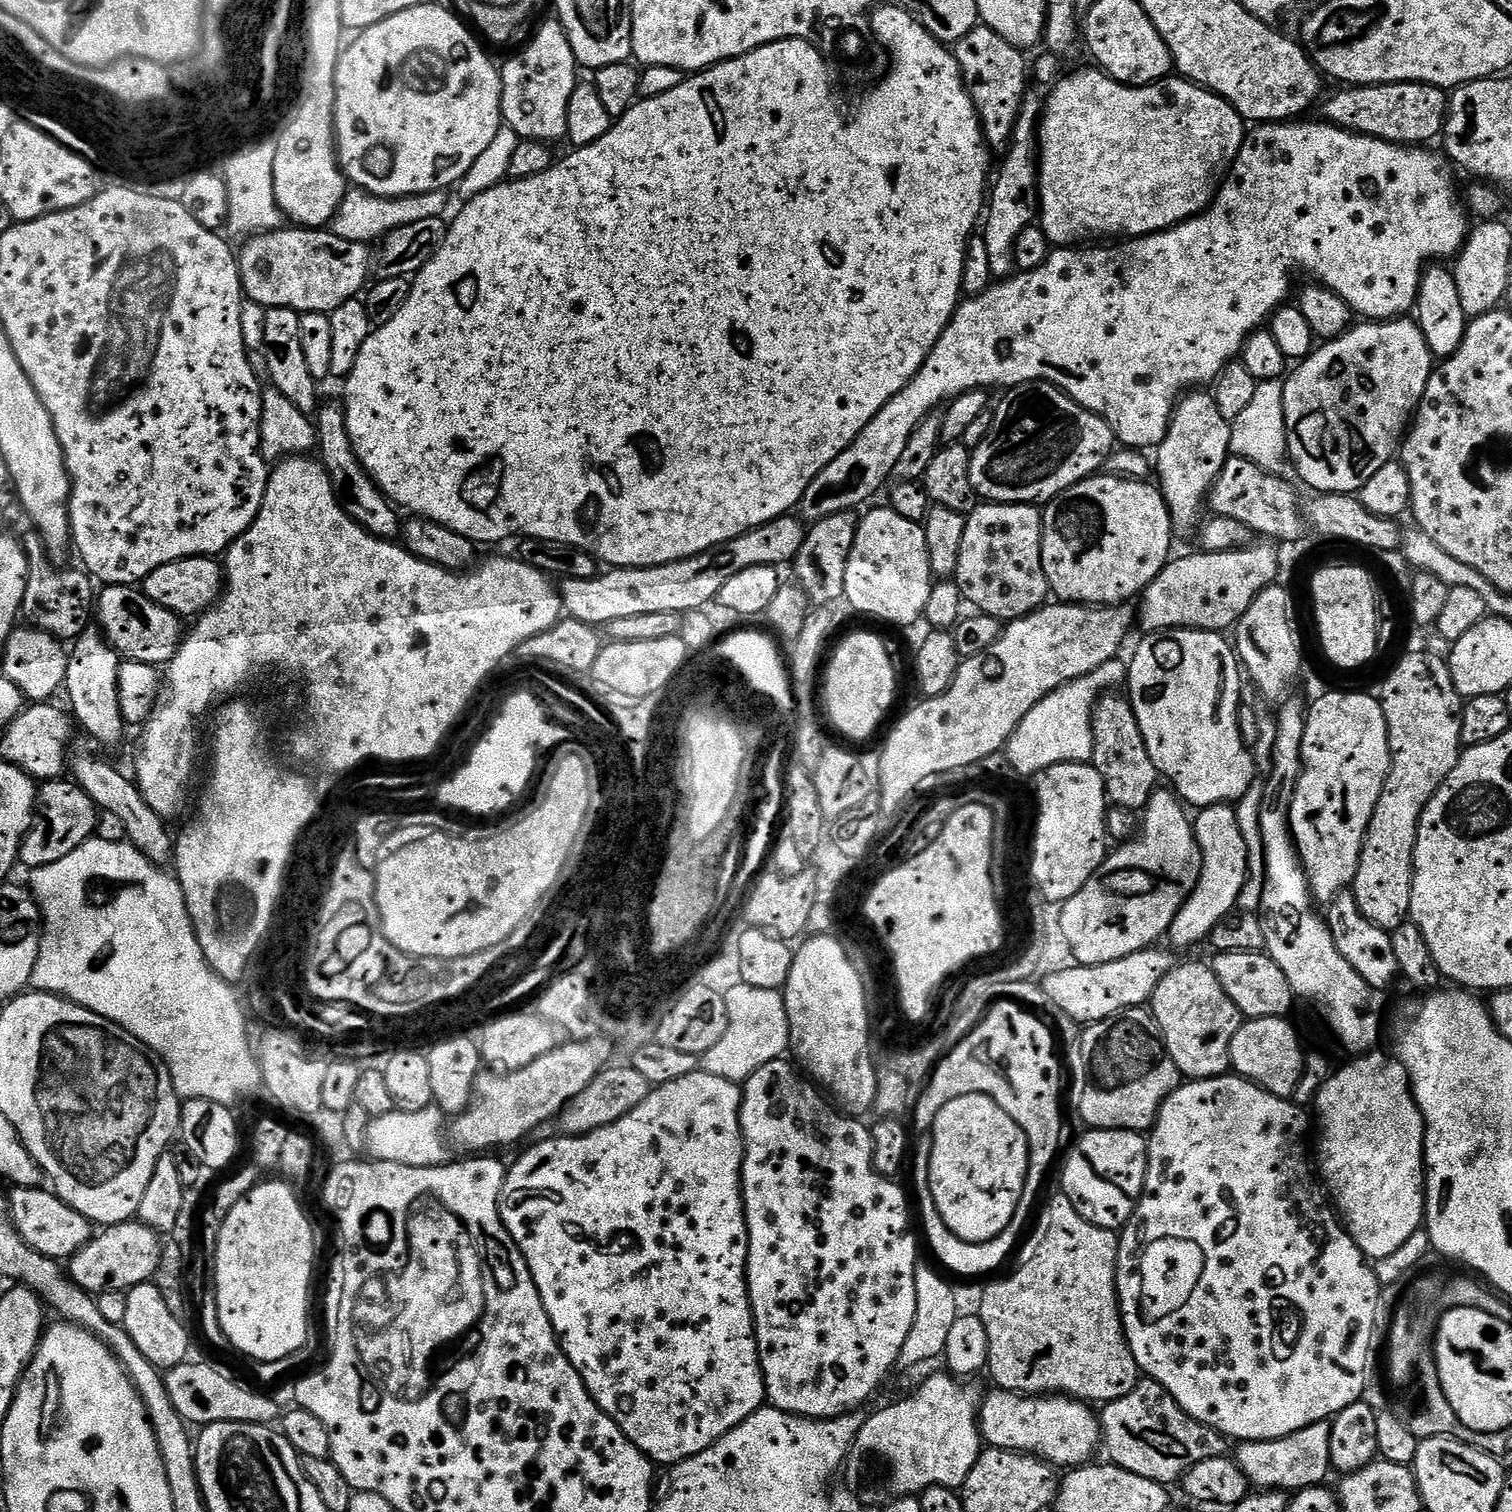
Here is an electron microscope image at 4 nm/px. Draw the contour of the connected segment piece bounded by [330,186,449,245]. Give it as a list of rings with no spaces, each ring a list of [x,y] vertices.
[[[352,186],[345,191],[344,200],[331,222],[330,231],[346,242],[371,245],[389,232],[398,230],[398,226],[410,226],[414,222],[422,222],[422,218],[444,216],[448,195],[447,191],[442,191],[417,196],[373,196],[371,192]]]

